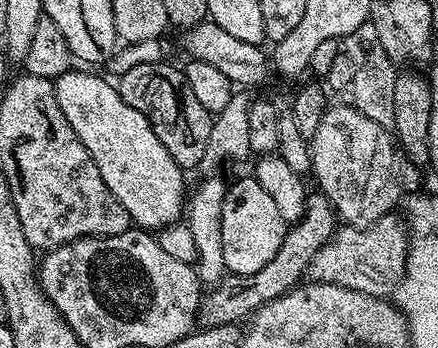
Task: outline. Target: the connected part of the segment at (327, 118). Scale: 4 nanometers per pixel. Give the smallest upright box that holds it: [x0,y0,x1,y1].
[309,104,405,228]

